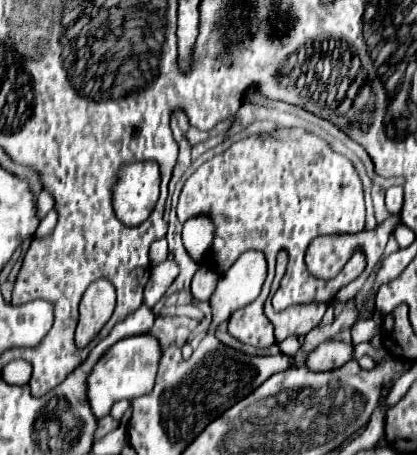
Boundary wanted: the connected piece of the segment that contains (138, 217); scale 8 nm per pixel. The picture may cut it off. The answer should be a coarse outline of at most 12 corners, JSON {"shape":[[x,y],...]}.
{"shape":[[155,162],[121,166],[113,210],[139,226],[159,198]]}

